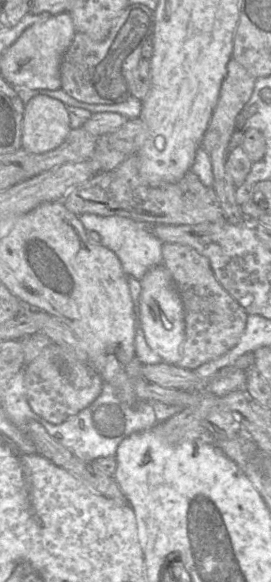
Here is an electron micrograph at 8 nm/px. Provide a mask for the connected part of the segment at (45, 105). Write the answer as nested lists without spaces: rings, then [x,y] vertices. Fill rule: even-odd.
[[[37,95],[25,105],[21,148],[46,153],[59,147],[71,130],[67,106],[47,95]]]

